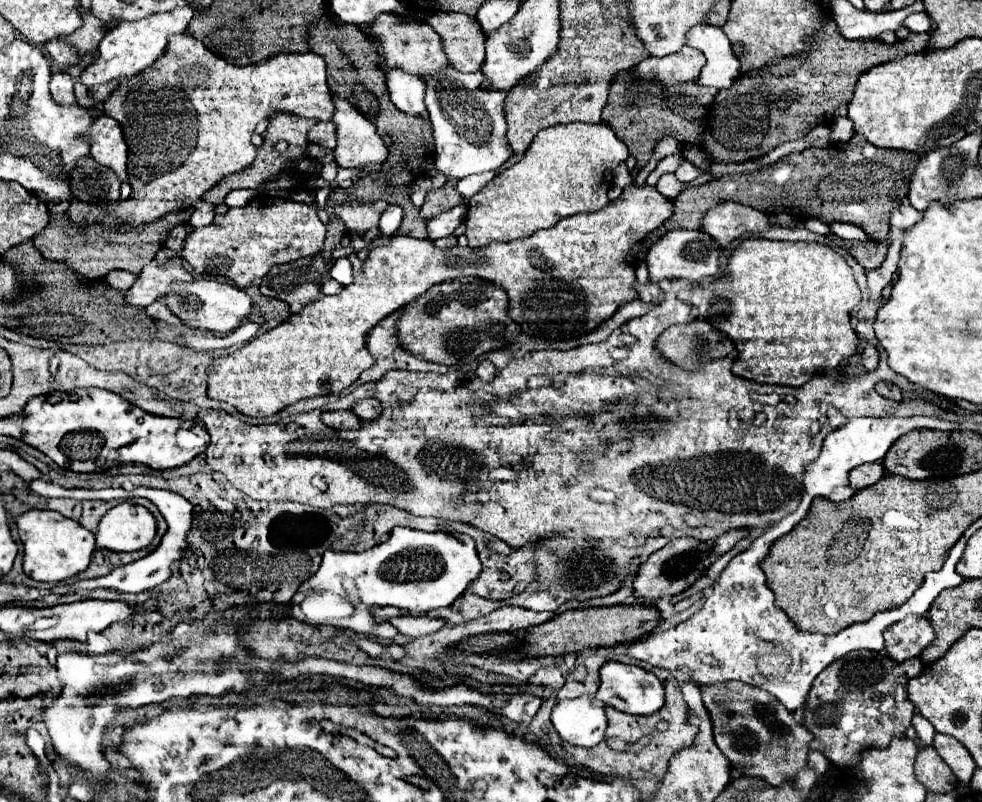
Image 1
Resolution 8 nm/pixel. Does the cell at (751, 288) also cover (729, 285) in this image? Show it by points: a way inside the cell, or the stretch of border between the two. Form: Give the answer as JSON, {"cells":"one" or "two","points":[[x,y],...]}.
{"cells":"one","points":[[738,289]]}

